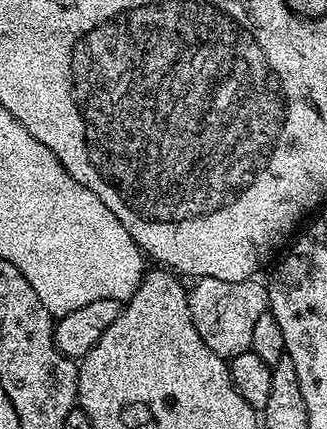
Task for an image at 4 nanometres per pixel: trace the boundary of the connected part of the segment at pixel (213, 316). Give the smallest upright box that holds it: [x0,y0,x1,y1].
[187,277,269,359]

